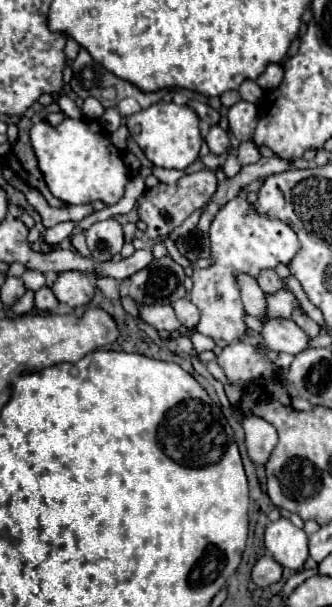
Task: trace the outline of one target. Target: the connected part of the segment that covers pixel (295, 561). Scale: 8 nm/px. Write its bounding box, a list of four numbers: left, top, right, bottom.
[265,518,309,570]

